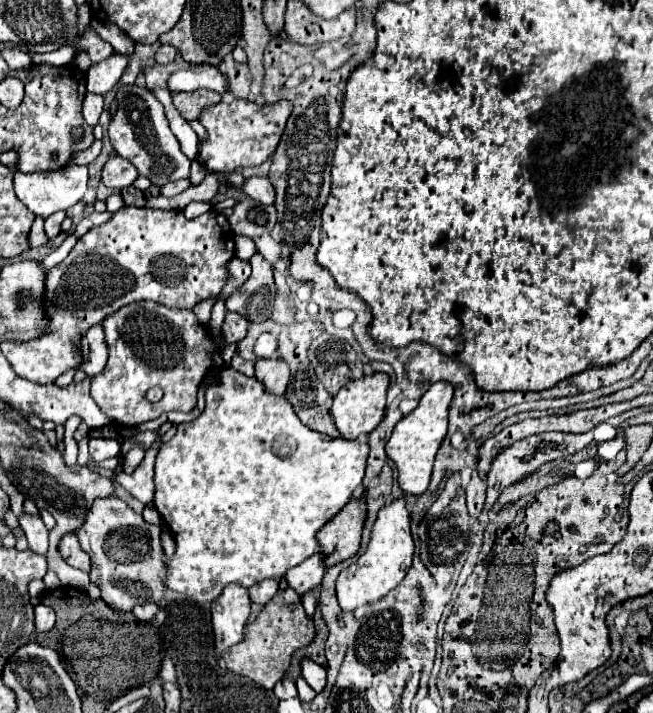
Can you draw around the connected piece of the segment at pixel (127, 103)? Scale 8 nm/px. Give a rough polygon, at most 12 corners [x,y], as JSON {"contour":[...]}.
{"contour":[[117,89],[113,149],[153,185],[187,179],[163,105],[149,89]]}

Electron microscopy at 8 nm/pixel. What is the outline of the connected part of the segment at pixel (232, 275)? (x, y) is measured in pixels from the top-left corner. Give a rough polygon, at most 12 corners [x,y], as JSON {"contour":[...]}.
{"contour":[[231,260],[227,268],[229,281],[220,293],[227,299],[251,275],[247,261]]}

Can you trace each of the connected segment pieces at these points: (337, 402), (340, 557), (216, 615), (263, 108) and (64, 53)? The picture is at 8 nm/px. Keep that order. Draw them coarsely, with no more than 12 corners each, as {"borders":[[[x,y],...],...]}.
{"borders":[[[387,373],[349,381],[331,415],[345,439],[385,417]],[[365,499],[317,533],[325,567],[359,551]],[[229,585],[211,603],[215,653],[243,641],[249,593]],[[223,99],[201,111],[207,171],[257,167],[277,149],[289,101]],[[67,45],[51,53],[33,53],[33,65],[67,65],[75,47]]]}

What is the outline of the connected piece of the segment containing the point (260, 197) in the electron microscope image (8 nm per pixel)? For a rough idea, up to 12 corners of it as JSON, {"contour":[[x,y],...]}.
{"contour":[[251,177],[243,191],[263,205],[275,203],[275,189],[267,177]]}

